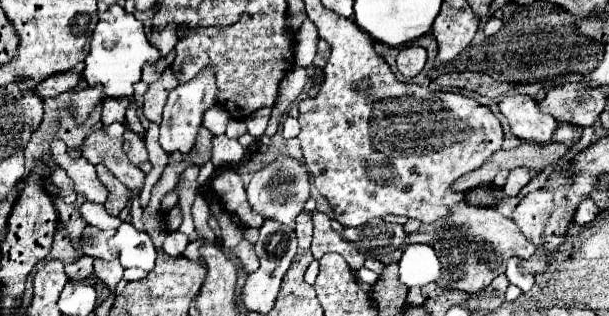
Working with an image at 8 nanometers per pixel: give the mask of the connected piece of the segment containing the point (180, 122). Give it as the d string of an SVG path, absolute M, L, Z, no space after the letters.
M205 67L205 71L201 71L195 79L191 79L189 83L177 85L169 93L169 99L167 99L167 105L163 111L163 121L159 125L161 127L159 143L165 153L179 151L181 155L189 155L189 151L193 149L197 131L201 127L201 121L203 121L203 113L217 103L215 93L217 93L217 85L215 85L215 73L211 67Z

